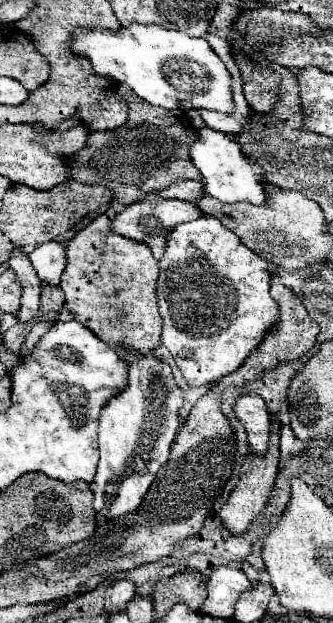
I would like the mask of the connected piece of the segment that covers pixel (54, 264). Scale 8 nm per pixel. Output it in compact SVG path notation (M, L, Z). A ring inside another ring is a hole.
M42 243L42 261L36 261L36 273L44 285L60 285L60 277L66 267L66 249L62 243Z

